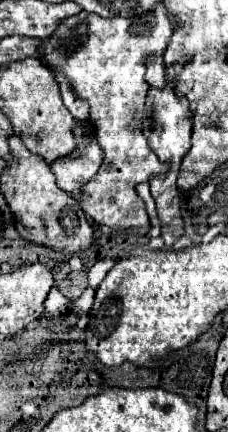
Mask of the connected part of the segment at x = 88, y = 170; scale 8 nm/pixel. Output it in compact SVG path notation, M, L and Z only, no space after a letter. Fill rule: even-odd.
M78 122L74 128L76 136L76 150L82 152L78 158L58 158L50 164L50 170L56 174L56 182L60 188L64 188L72 198L80 198L80 186L96 176L100 164L102 164L102 150L98 146L98 140L92 136L88 140L88 146L84 146L84 122Z

